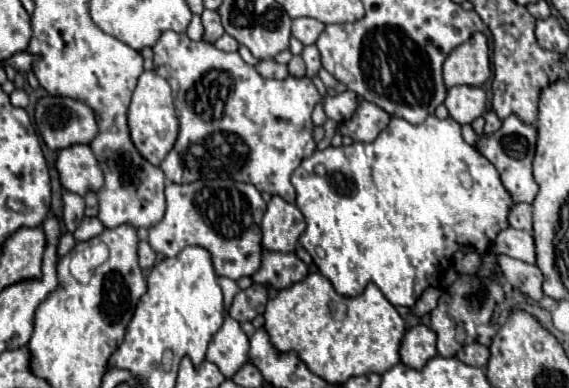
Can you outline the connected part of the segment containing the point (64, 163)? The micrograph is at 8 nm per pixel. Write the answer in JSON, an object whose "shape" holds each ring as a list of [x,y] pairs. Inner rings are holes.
{"shape":[[[75,144],[75,146],[69,146],[69,148],[63,148],[59,152],[59,158],[57,158],[57,164],[55,164],[57,172],[59,172],[59,180],[61,180],[61,186],[69,192],[75,192],[79,196],[85,196],[87,192],[97,192],[101,186],[103,186],[103,174],[101,174],[101,168],[99,168],[99,162],[95,158],[95,154],[91,152],[91,148],[87,144]]]}

